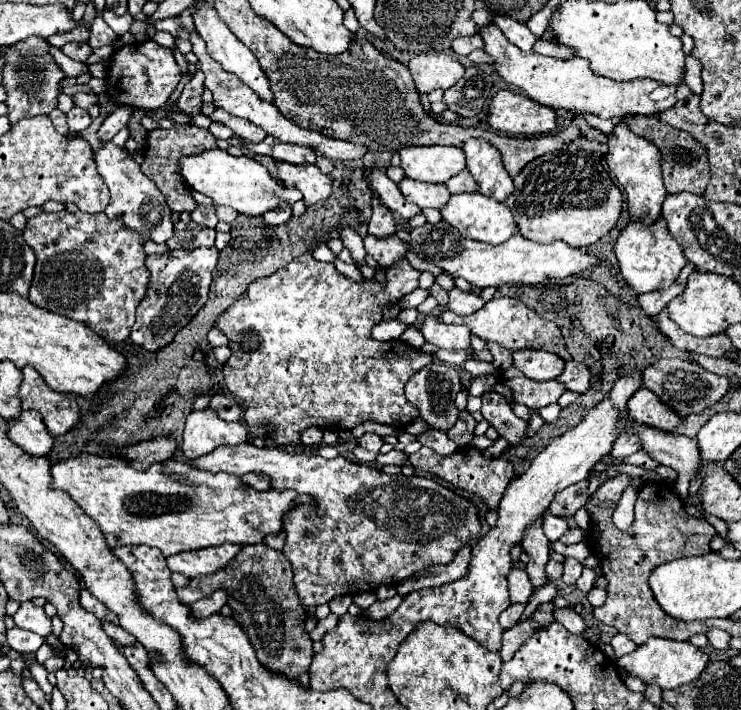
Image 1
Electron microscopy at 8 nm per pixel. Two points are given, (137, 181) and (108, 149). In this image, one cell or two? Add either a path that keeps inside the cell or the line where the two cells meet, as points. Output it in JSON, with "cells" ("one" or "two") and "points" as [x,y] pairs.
{"cells":"one","points":[[128,171],[117,165],[115,154]]}

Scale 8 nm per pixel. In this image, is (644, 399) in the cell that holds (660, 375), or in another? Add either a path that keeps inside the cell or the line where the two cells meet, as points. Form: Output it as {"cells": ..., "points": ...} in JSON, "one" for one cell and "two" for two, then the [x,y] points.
{"cells":"two","points":[[642,385],[645,385],[651,392],[654,392],[663,404],[666,404],[672,411],[676,412],[676,415],[680,416],[682,421]]}

